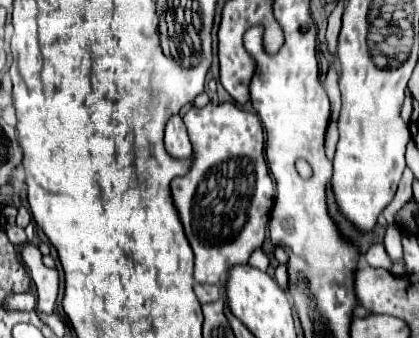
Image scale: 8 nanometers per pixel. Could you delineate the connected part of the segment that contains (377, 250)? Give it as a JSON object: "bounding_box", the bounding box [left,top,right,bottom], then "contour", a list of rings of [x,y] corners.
{"bounding_box":[366,243,392,271],"contour":[[[376,243],[376,245],[372,245],[372,247],[368,249],[368,253],[366,253],[366,263],[372,265],[372,267],[386,269],[386,271],[392,269],[392,261],[390,261],[386,249],[384,249],[380,243]]]}

